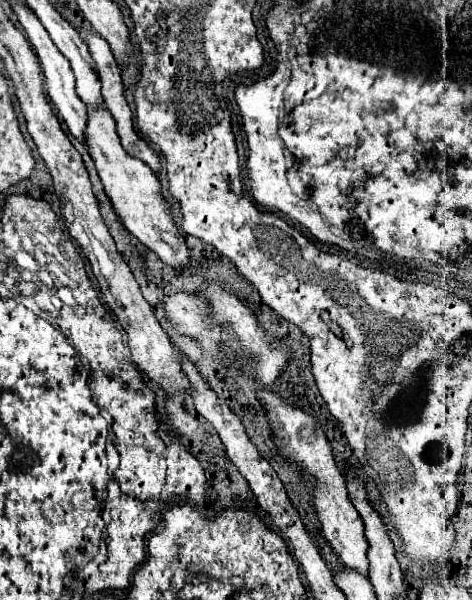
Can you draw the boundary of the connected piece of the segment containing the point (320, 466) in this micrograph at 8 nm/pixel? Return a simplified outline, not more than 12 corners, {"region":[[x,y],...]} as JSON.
{"region":[[260,392],[274,442],[316,480],[322,534],[368,578],[364,522],[316,418]]}

